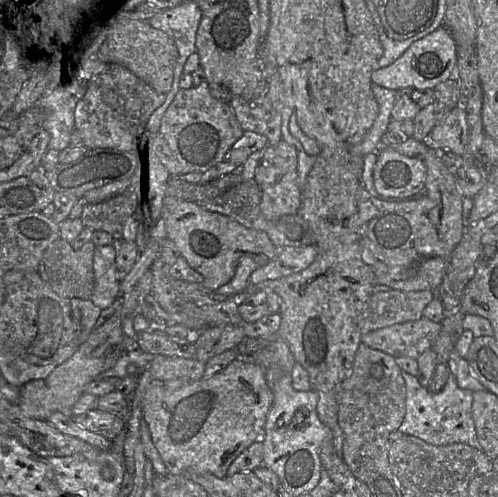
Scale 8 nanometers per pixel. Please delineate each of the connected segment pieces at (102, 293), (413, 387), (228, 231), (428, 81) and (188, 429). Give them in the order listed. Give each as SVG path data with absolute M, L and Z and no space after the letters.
M114 245L97 246L93 256L95 277L91 301L100 309L107 309L119 297L120 281L116 277Z
M403 370L401 375L406 387L406 412L398 431L437 446L464 443L482 450L472 418L472 391L461 389L452 374L449 375L445 386L438 393L431 393L419 383L416 376Z
M168 197L165 226L167 239L175 243L190 267L202 275L202 285L209 291L216 291L233 278L242 257L253 259L257 268L270 263L275 257L276 247L265 232L247 228L193 202Z
M440 27L427 36L414 41L410 47L392 64L373 71L371 81L379 86L401 90L434 89L438 84L455 76L457 44L446 27Z
M236 358L220 372L175 391L168 391L161 382L152 383L143 398L142 418L149 427L152 442L164 462L167 474L188 476L210 473L222 479L226 477L232 461L262 437L272 404L273 393L263 368L250 359Z

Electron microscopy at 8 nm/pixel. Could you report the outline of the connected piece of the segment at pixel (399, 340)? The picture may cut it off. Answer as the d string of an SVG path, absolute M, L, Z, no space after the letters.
M426 318L394 324L368 332L361 342L372 349L380 350L392 357L417 359L427 349L432 348L441 331L441 323Z

